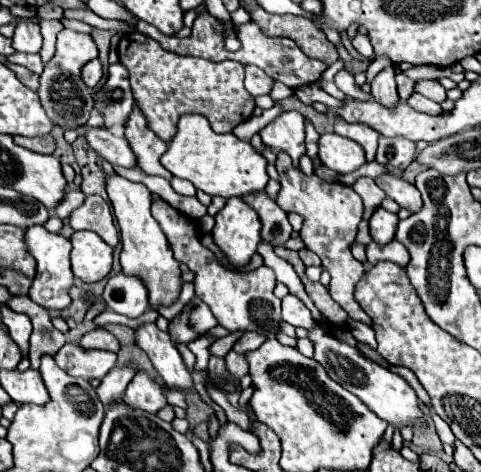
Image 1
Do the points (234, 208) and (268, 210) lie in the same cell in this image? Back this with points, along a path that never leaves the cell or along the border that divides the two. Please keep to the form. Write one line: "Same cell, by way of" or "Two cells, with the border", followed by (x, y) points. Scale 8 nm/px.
Two cells, with the border (243, 198), (243, 201), (247, 203), (247, 205), (250, 205), (259, 214), (259, 219), (262, 223), (262, 240)

